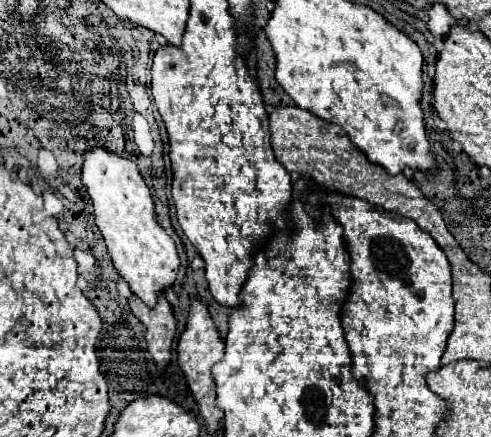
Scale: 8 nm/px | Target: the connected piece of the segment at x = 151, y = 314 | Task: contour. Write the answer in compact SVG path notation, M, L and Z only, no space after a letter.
M134 293L130 295L128 303L130 303L132 313L146 327L148 351L156 359L156 363L162 371L166 367L166 363L170 361L170 349L172 349L172 341L174 341L174 335L176 335L176 319L172 315L172 307L162 293L158 295L158 301L156 301L154 307L148 307Z

